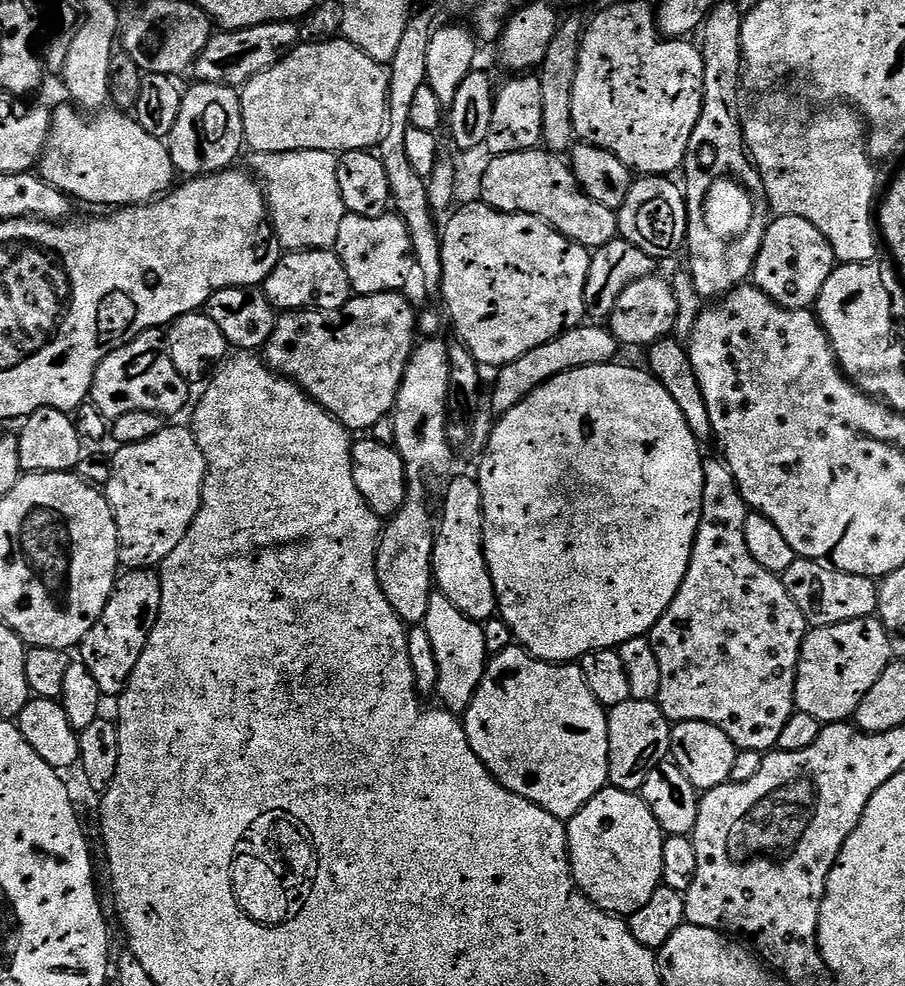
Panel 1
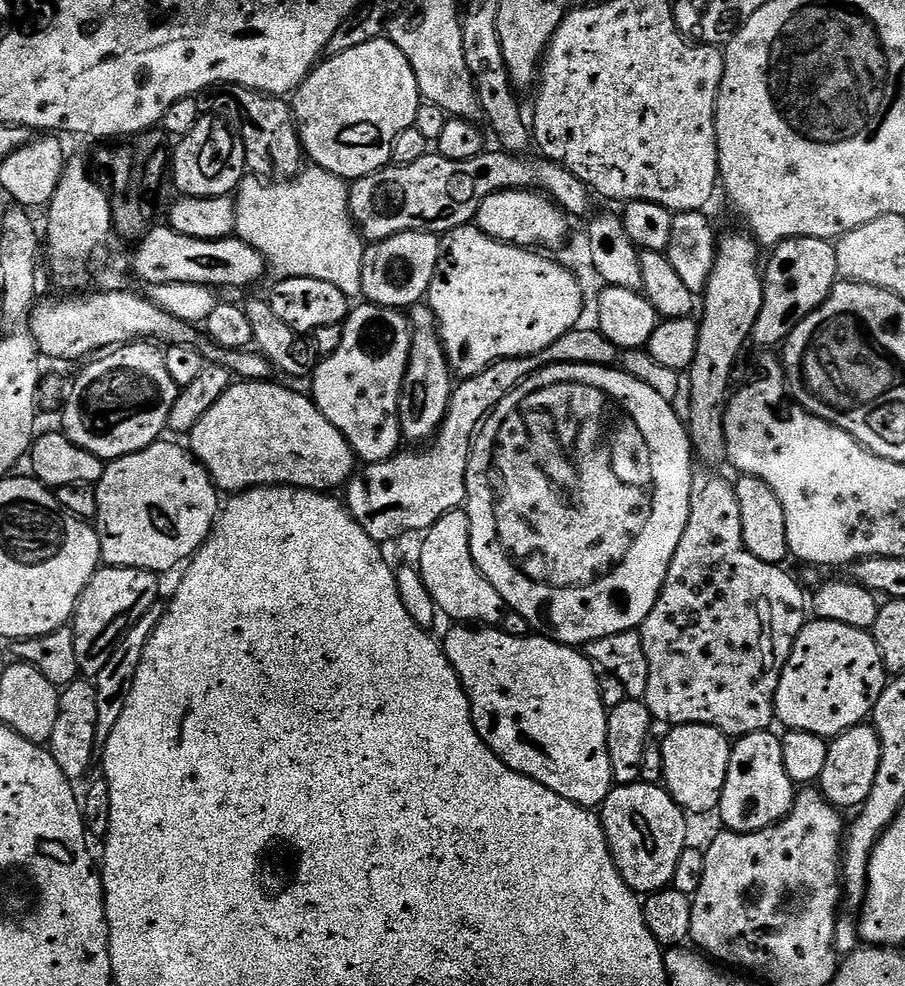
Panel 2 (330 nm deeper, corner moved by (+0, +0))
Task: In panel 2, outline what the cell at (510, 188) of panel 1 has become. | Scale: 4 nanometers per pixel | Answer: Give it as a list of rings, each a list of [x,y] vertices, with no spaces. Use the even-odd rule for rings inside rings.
[[[511,188],[505,192],[495,192],[478,206],[478,214],[474,221],[475,227],[483,230],[491,240],[500,240],[503,244],[514,244],[517,248],[529,250],[548,250],[544,248],[560,248],[568,240],[568,223],[570,217],[555,200],[536,190]]]

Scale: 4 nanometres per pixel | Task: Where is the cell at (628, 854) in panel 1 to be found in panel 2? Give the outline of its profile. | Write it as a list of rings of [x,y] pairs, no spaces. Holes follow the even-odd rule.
[[[643,782],[613,787],[599,809],[598,818],[604,824],[604,838],[610,846],[612,861],[618,866],[620,876],[628,883],[631,891],[637,894],[651,894],[671,885],[674,866],[678,866],[678,858],[684,849],[689,847],[690,840],[688,840],[689,817],[683,808],[676,805],[667,788],[660,784]]]

